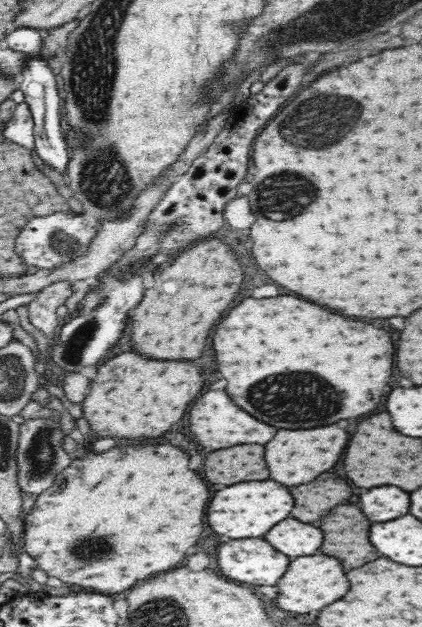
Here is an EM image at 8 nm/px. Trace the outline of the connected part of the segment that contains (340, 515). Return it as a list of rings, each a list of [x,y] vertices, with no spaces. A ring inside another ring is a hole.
[[[341,504],[321,520],[325,532],[323,552],[343,560],[345,570],[359,568],[379,558],[373,544],[369,542],[371,522],[355,504]]]

